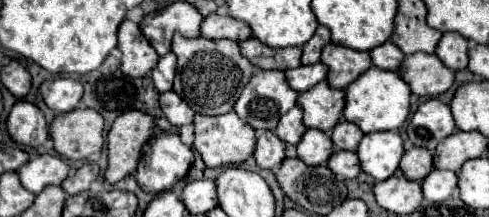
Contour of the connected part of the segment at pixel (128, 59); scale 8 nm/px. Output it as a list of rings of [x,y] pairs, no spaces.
[[[124,21],[118,29],[118,49],[122,51],[122,73],[130,77],[144,77],[158,65],[158,53],[150,41],[142,35],[140,27],[132,21]]]

